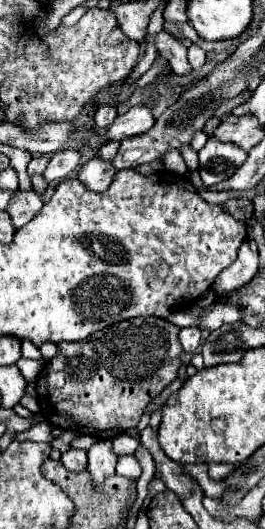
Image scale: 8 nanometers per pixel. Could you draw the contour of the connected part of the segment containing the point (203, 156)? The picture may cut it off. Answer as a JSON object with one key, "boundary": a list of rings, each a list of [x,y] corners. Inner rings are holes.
{"boundary":[[[213,137],[207,139],[205,147],[199,151],[199,175],[207,187],[229,179],[237,167],[245,161],[245,151],[233,143],[221,143]]]}

